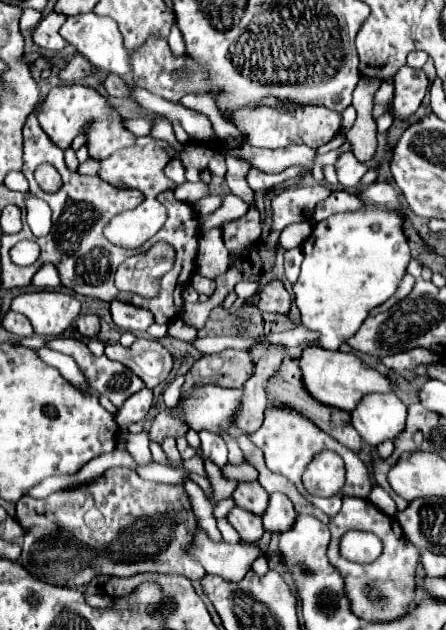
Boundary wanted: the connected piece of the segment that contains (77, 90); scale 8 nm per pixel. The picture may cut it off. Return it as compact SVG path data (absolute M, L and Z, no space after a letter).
M72 83L72 85L52 87L48 97L44 99L44 109L42 109L38 119L40 119L40 125L46 131L46 135L60 149L68 149L72 139L76 135L84 133L84 129L86 129L86 147L88 147L90 157L96 159L96 161L108 159L114 151L124 149L124 147L132 147L134 141L136 141L136 135L130 133L122 125L122 117L116 113L112 103L100 91L96 91L90 85Z

